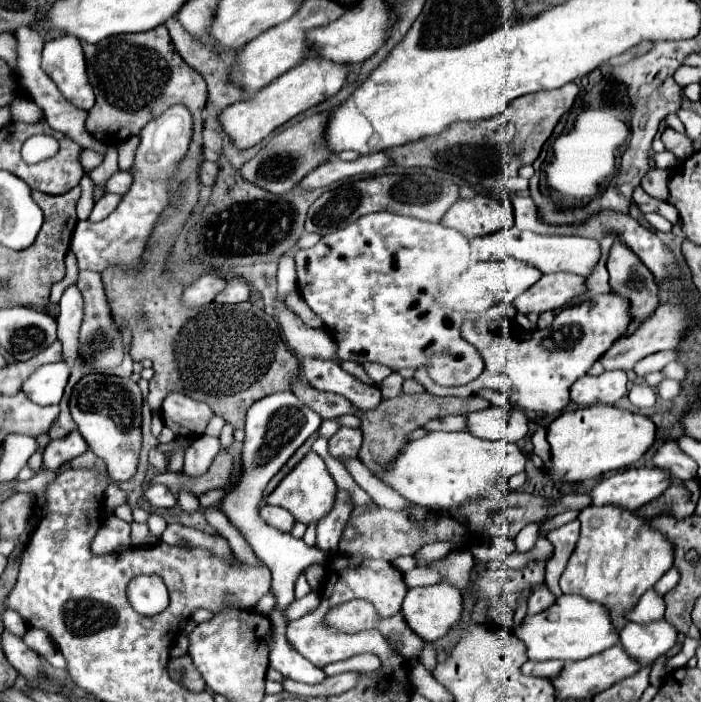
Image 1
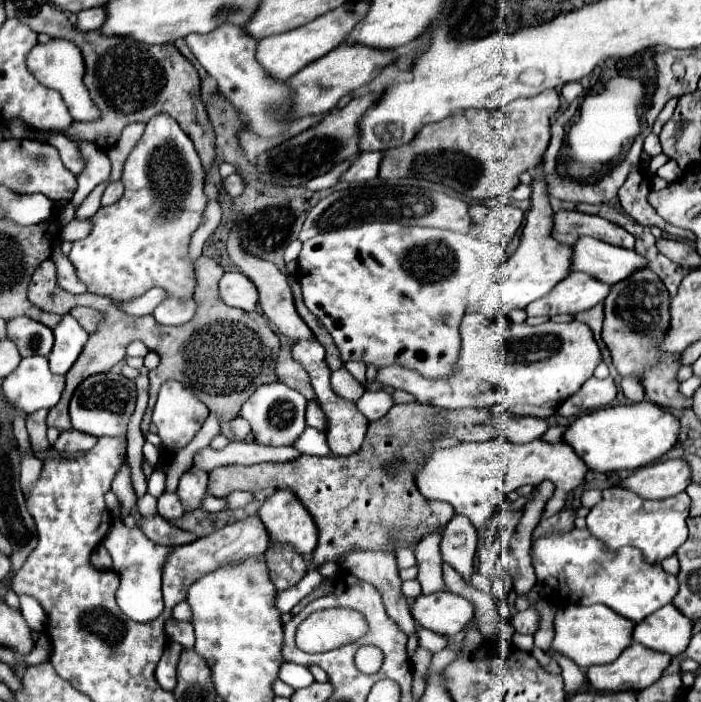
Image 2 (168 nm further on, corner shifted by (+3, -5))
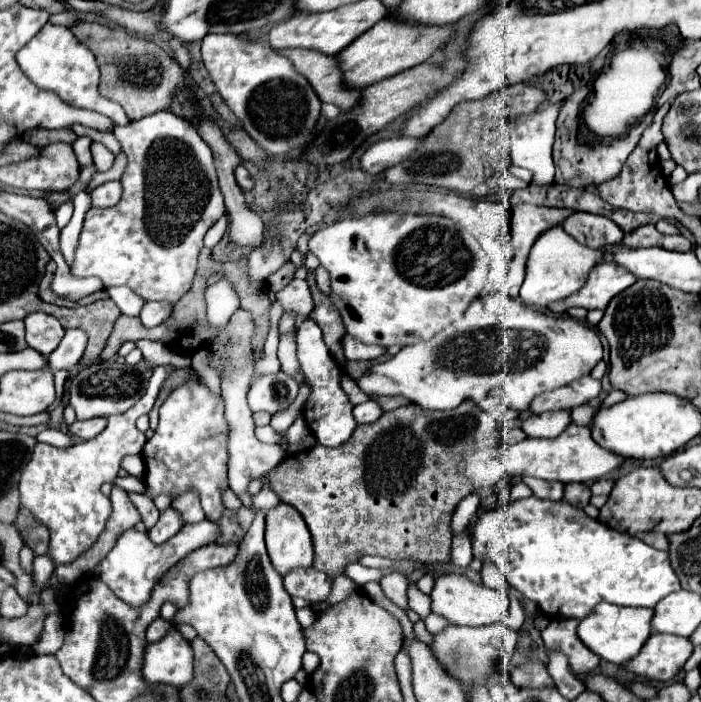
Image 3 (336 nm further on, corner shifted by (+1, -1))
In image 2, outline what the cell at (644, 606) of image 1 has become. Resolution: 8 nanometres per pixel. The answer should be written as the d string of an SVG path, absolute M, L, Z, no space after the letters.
M578 528L544 534L534 540L532 566L536 572L536 586L550 588L550 576L554 576L558 594L566 604L604 604L632 622L640 622L660 606L672 602L678 592L676 576L664 572L660 564L644 562L644 554L638 548L626 546L618 552L610 552L596 536Z

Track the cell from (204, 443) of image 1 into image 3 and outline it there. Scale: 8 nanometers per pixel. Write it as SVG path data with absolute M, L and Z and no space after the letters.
M186 490L186 494L178 494L178 498L172 500L172 506L182 514L186 524L202 522L206 518L206 514L200 506L200 498L198 498L196 490Z

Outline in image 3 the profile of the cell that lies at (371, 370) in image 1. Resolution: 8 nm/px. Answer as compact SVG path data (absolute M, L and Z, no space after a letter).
M344 336L342 346L348 360L374 360L384 354L382 346L366 346L362 342L356 342L352 336Z

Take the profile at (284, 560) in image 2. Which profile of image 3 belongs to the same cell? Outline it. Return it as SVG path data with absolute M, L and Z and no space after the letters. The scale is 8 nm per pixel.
M290 570L284 574L284 588L290 596L300 596L308 602L322 602L330 594L332 578L320 570Z

